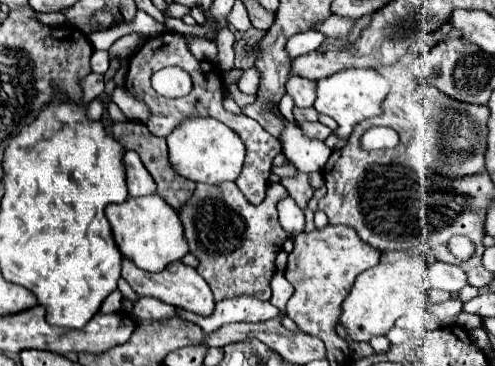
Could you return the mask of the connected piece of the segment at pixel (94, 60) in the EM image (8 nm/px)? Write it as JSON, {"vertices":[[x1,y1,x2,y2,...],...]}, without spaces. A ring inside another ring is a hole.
{"vertices":[[94,49,90,60,90,65,93,72,105,74,110,66,108,52,104,50]]}

